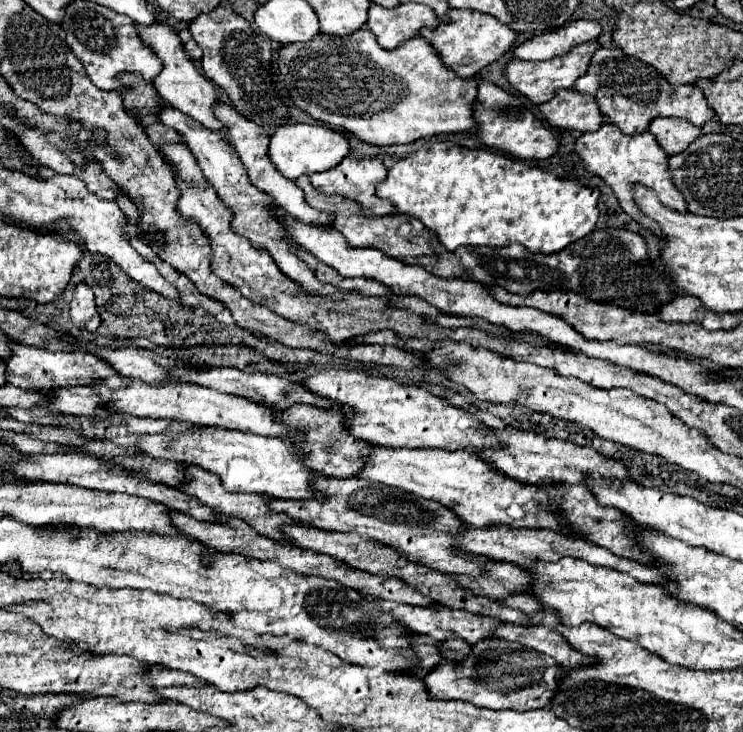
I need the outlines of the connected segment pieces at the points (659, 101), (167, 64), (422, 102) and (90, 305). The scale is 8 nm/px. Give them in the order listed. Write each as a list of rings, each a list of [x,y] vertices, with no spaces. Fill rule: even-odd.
[[[596,49],[596,53],[590,59],[588,71],[576,81],[574,91],[592,95],[602,111],[602,115],[620,127],[626,135],[636,135],[648,131],[648,125],[656,117],[682,117],[690,121],[692,125],[702,127],[706,121],[714,117],[714,111],[708,107],[702,91],[694,85],[672,85],[668,79],[658,73],[654,67],[634,59],[626,57],[620,49]]]
[[[154,21],[150,25],[140,25],[136,23],[136,31],[138,31],[138,37],[142,37],[142,43],[152,49],[152,53],[162,61],[162,71],[154,77],[154,87],[158,89],[160,97],[170,103],[172,107],[180,109],[182,113],[190,115],[192,119],[200,121],[204,127],[208,129],[214,129],[214,131],[220,131],[224,133],[222,125],[216,121],[214,113],[212,113],[212,105],[218,101],[218,93],[214,89],[214,85],[198,71],[198,67],[190,61],[190,57],[186,55],[186,51],[182,49],[182,41],[180,37],[172,31],[172,27],[168,23],[162,23],[162,21]]]
[[[358,29],[344,37],[318,33],[312,41],[282,45],[278,51],[278,71],[280,85],[288,91],[296,109],[328,127],[348,131],[372,145],[412,143],[420,137],[460,133],[474,129],[476,125],[472,119],[476,79],[460,79],[446,69],[430,43],[422,37],[412,37],[390,51],[382,49],[366,29]]]
[[[80,283],[74,291],[74,299],[70,303],[70,317],[78,329],[86,329],[90,333],[96,333],[102,323],[94,303],[94,293],[84,283]]]

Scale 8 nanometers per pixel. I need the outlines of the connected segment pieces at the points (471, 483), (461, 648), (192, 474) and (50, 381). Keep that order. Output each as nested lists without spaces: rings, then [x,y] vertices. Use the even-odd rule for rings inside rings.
[[[370,445],[364,467],[356,473],[356,477],[398,487],[422,499],[438,501],[440,505],[452,509],[462,521],[476,527],[508,525],[560,531],[558,521],[554,521],[554,513],[546,513],[546,509],[542,509],[542,493],[538,493],[534,485],[518,483],[516,479],[500,475],[478,459],[478,455],[468,451],[396,449]]]
[[[448,639],[442,643],[440,647],[440,655],[446,655],[446,659],[452,659],[452,661],[460,661],[464,659],[466,655],[470,653],[470,645],[462,639]]]
[[[184,465],[184,481],[180,485],[176,485],[176,489],[196,497],[202,505],[214,509],[216,513],[220,515],[226,515],[226,517],[236,517],[236,519],[242,519],[246,523],[250,521],[256,521],[256,533],[260,535],[266,535],[270,539],[276,539],[276,541],[284,541],[282,539],[282,533],[280,533],[280,525],[284,523],[294,523],[290,521],[290,517],[282,515],[282,513],[274,513],[268,505],[266,505],[266,497],[262,495],[238,495],[238,493],[226,493],[222,489],[222,483],[218,481],[218,477],[214,477],[214,473],[208,473],[206,469],[202,467],[196,467],[196,465]]]
[[[10,343],[10,351],[12,355],[8,359],[4,359],[6,363],[6,383],[14,385],[14,387],[22,387],[22,389],[52,389],[52,387],[62,387],[62,385],[86,385],[86,381],[92,381],[94,377],[102,377],[102,379],[114,379],[114,369],[110,365],[106,365],[106,361],[102,361],[96,355],[90,355],[86,351],[46,351],[46,349],[38,349],[38,347],[30,347],[30,345],[22,345],[22,343]]]

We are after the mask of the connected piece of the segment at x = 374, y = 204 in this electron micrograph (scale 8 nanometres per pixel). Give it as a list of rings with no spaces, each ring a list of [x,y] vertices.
[[[348,155],[336,167],[332,167],[328,171],[322,171],[322,173],[310,175],[310,181],[312,181],[314,189],[320,191],[320,193],[324,193],[324,195],[340,195],[344,199],[356,201],[362,207],[362,213],[366,217],[382,217],[382,215],[394,213],[394,207],[390,205],[390,201],[382,201],[382,199],[376,197],[376,185],[382,183],[382,181],[386,181],[386,173],[388,173],[388,169],[384,167],[384,163],[382,163],[380,157],[362,157],[362,159],[356,159],[356,157]]]

